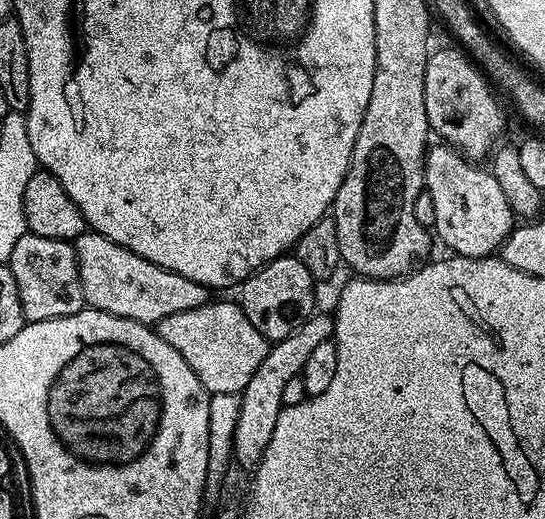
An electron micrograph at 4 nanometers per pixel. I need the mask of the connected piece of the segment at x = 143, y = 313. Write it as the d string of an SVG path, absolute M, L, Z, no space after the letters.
M92 229L78 237L75 250L83 297L94 311L111 313L136 323L156 325L165 317L203 307L210 302L210 288L195 281L187 281L187 277L179 277L177 273L165 271L151 261L131 253L123 245L115 245L115 241Z

